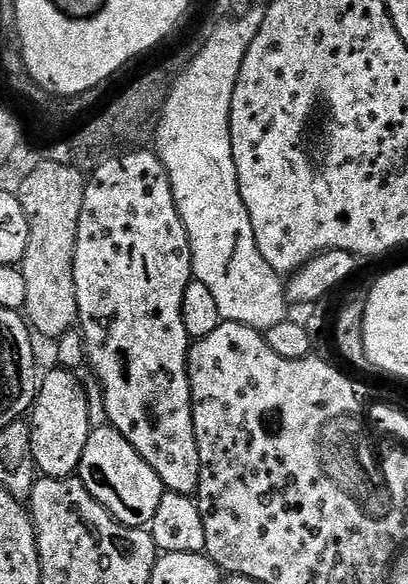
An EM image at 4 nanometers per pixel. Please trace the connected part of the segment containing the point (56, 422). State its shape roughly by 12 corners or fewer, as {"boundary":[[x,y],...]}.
{"boundary":[[78,376],[40,380],[29,422],[36,470],[78,472],[93,430]]}

